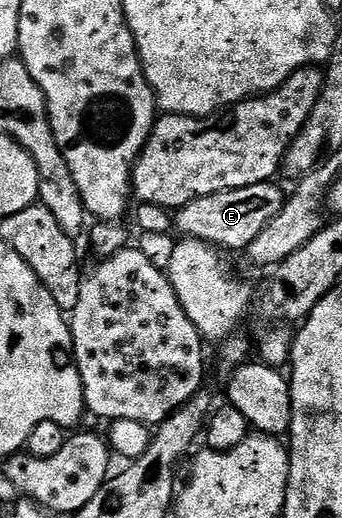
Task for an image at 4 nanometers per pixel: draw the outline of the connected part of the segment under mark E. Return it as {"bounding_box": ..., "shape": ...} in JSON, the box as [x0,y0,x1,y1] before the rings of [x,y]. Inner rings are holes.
{"bounding_box":[174,181,285,251],"shape":[[[274,181],[262,182],[249,188],[233,188],[193,200],[174,211],[174,229],[183,238],[196,238],[224,251],[246,251],[248,244],[257,240],[257,232],[261,232],[261,228],[265,228],[265,224],[269,224],[277,212],[281,212],[285,190],[283,194],[282,188],[275,185]]]}

